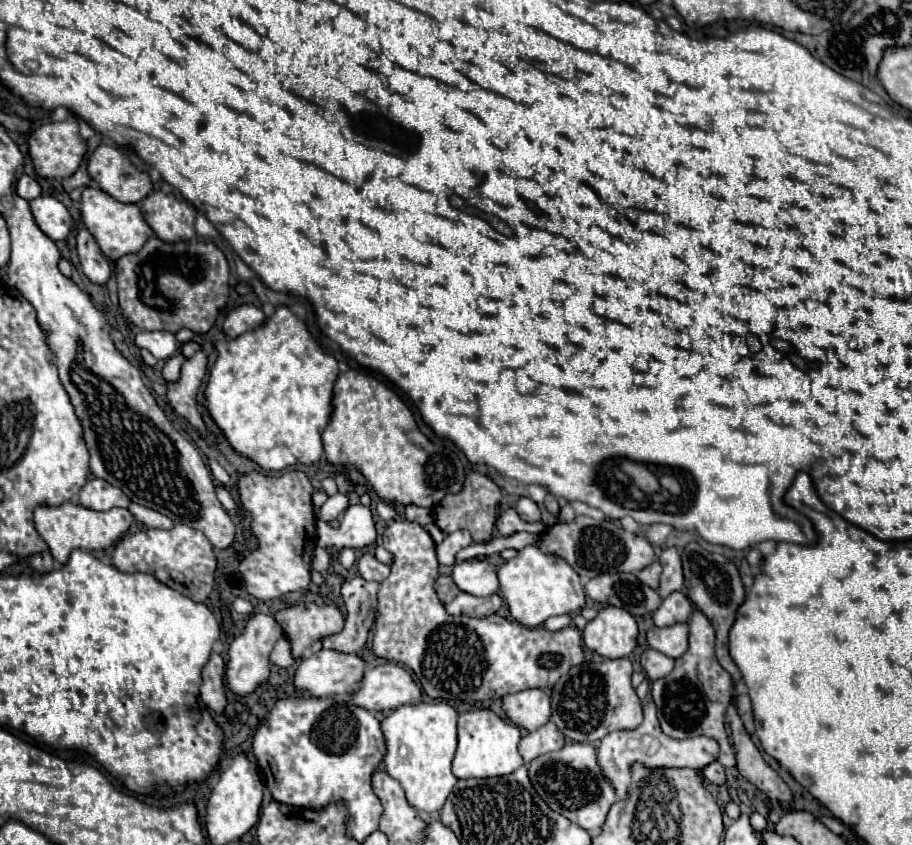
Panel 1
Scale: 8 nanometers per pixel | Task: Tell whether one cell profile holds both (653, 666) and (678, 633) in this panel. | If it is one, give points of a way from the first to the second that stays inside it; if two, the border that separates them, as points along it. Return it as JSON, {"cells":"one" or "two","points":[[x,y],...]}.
{"cells":"two","points":[[648,646],[650,648],[653,648],[654,650],[658,650],[658,652],[662,652],[662,654],[665,654],[670,658],[675,659]]}

